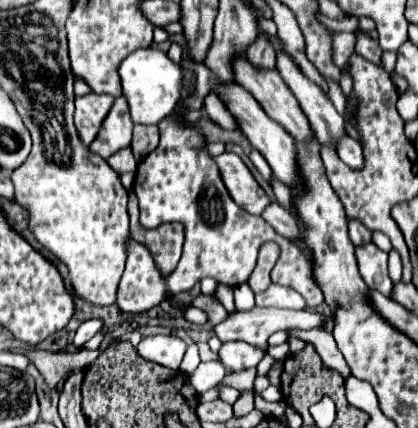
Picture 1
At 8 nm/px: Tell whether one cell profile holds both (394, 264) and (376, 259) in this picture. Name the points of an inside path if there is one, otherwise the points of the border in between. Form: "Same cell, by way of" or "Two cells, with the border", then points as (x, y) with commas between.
Two cells, with the border (389, 253), (388, 272), (390, 278), (392, 279), (392, 282), (394, 282), (395, 285)

